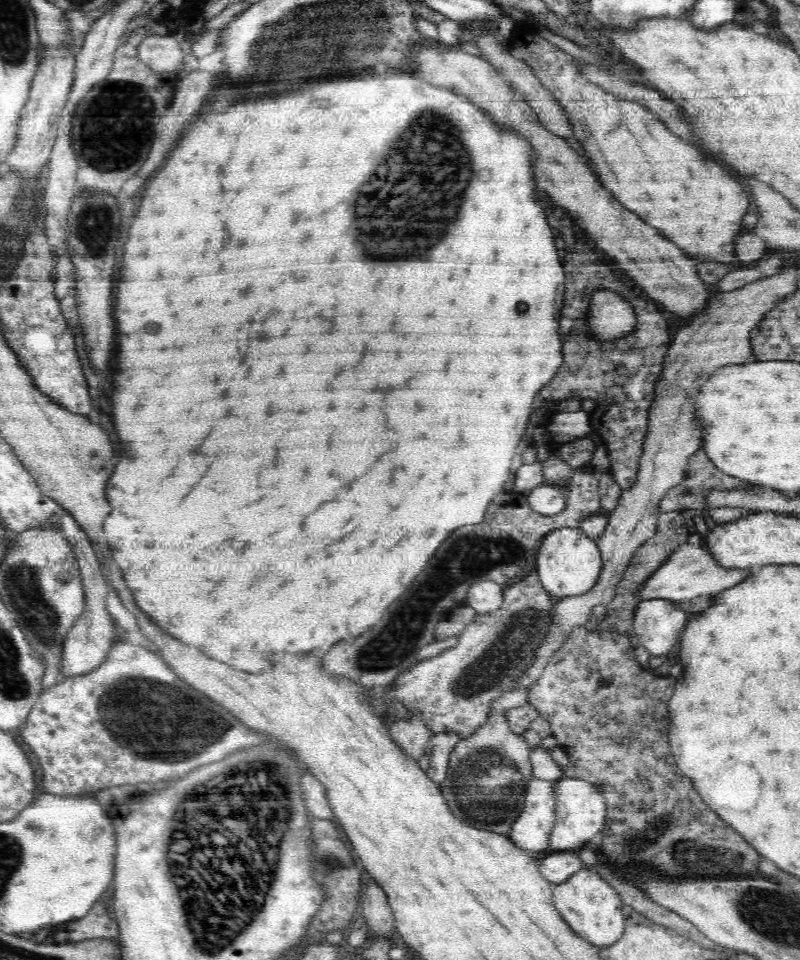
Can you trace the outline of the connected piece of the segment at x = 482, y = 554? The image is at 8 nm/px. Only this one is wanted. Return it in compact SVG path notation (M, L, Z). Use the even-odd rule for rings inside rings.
M553 450L542 462L545 481L558 487L566 487L565 510L552 516L539 515L527 505L517 503L490 504L486 517L481 524L472 528L456 528L452 536L444 540L438 552L430 558L424 572L416 576L410 590L402 594L384 612L380 624L374 624L356 644L342 642L322 658L326 672L334 676L346 677L362 686L372 688L392 684L400 674L412 668L418 661L416 655L426 644L436 642L434 628L446 616L444 612L464 603L465 596L472 584L481 580L493 580L498 585L514 585L535 568L535 555L542 537L550 531L562 528L579 528L580 524L600 510L599 475L591 466L572 468L557 456Z

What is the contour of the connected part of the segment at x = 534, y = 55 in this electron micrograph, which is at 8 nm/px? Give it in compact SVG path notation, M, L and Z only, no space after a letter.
M527 25L522 31L512 35L508 48L514 58L524 61L532 69L542 86L564 107L567 118L572 124L574 138L581 143L591 159L591 161L586 160L586 164L597 175L607 194L612 193L620 204L624 204L625 208L628 206L628 210L636 212L646 224L657 228L663 237L677 244L685 255L692 257L696 262L730 264L735 261L735 240L745 231L742 217L747 212L754 211L754 206L745 185L733 173L728 173L715 161L707 160L704 153L700 154L701 151L696 146L688 146L688 142L680 140L680 137L676 138L656 118L656 114L648 110L648 107L644 108L636 102L622 100L606 92L606 89L600 87L598 83L592 83L586 75L580 73L578 63L572 54L563 52Z

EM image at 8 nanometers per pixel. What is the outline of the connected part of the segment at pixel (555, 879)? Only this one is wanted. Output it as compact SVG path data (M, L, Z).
M570 850L550 853L542 859L539 865L542 876L553 884L560 884L568 880L570 876L584 868L577 851Z

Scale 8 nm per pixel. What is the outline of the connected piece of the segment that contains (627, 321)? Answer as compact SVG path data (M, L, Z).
M611 290L592 292L588 306L588 333L600 341L621 339L634 330L637 316L623 296Z

